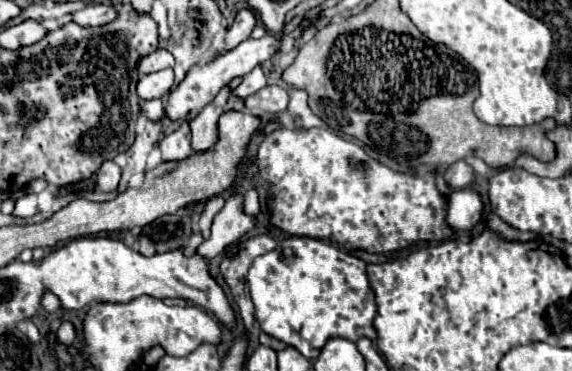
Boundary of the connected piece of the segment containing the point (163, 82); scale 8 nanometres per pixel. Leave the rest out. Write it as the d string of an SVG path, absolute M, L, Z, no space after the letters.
M163 69L143 75L137 85L137 93L141 99L157 99L167 95L171 91L171 85L173 85L173 69Z

